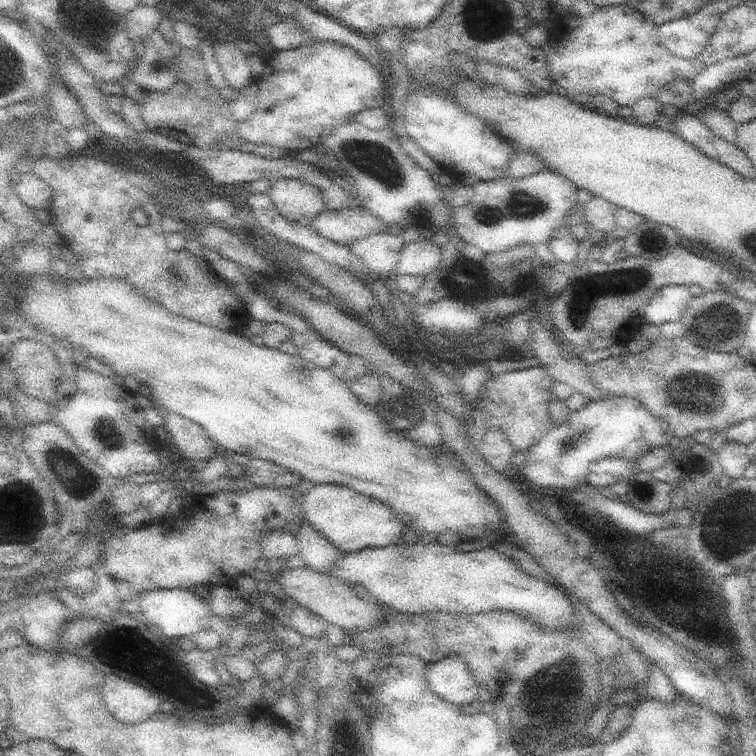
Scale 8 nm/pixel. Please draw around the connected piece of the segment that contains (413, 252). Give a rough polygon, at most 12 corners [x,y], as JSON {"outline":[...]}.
{"outline":[[432,240],[405,243],[394,274],[430,274],[442,252]]}

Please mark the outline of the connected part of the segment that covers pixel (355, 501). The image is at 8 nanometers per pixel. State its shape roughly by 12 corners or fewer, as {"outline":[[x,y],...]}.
{"outline":[[318,484],[302,512],[340,552],[400,542],[382,502]]}

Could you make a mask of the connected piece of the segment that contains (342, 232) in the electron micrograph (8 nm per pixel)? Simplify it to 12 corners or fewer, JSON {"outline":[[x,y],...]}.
{"outline":[[360,206],[324,209],[312,232],[351,247],[388,232],[379,216]]}

